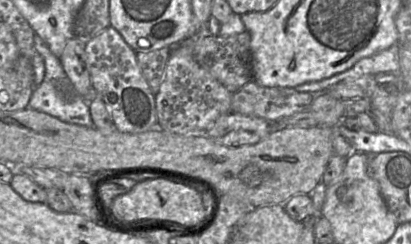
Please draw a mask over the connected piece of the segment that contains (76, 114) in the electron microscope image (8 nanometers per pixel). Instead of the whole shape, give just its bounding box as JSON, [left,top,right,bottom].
[27,33,94,127]

